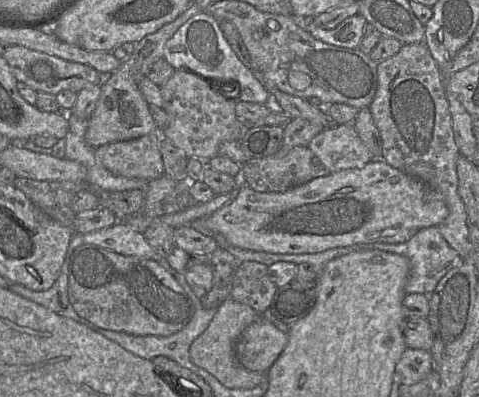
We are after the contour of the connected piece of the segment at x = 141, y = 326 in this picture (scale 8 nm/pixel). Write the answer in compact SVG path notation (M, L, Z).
M83 244L72 252L68 271L68 298L75 312L90 323L136 336L170 336L183 329L194 314L190 296L157 260L124 256L95 244Z

